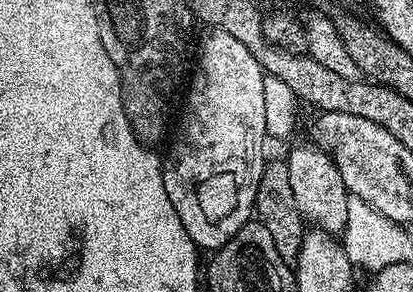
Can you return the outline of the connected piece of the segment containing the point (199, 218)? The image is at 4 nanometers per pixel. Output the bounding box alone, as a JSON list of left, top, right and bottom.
[162,28,269,252]

